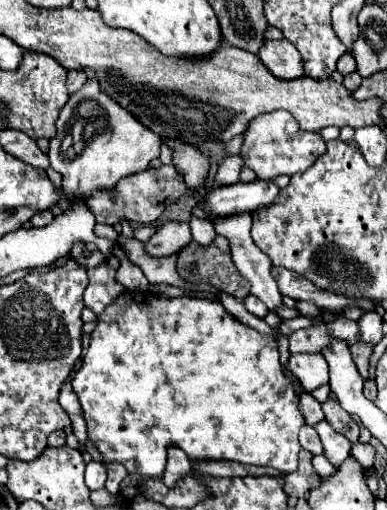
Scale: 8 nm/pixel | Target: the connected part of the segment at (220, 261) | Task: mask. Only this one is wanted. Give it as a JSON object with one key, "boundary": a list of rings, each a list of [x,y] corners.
{"boundary":[[[216,236],[212,240],[212,244],[208,244],[208,246],[200,246],[196,242],[190,242],[188,246],[184,246],[178,252],[178,262],[176,262],[176,270],[184,282],[190,282],[196,286],[210,284],[210,286],[214,286],[214,288],[238,298],[238,300],[244,300],[250,294],[250,284],[246,278],[240,276],[240,272],[236,272],[234,266],[236,264],[232,264],[230,244],[228,244],[228,240],[224,240],[224,236]]]}

